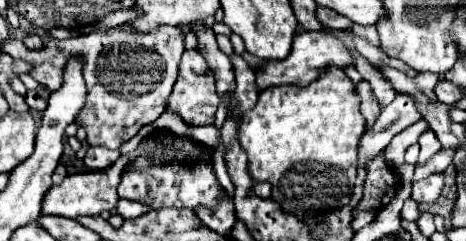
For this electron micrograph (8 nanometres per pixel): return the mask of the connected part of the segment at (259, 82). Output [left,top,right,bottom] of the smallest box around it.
[256,30,352,90]

